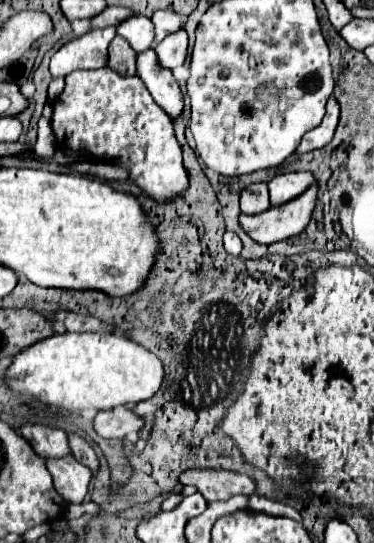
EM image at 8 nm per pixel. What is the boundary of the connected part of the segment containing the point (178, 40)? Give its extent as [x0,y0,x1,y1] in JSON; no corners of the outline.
[154,29,188,69]

